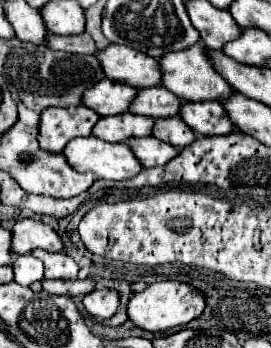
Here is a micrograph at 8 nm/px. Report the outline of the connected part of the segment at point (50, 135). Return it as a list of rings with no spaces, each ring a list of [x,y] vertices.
[[[81,106],[81,110],[45,108],[41,114],[41,122],[39,122],[39,146],[41,146],[41,150],[45,150],[49,154],[61,154],[69,140],[73,140],[77,136],[91,136],[91,130],[99,118],[101,118],[101,114],[97,114],[95,110],[91,110],[87,106]]]

